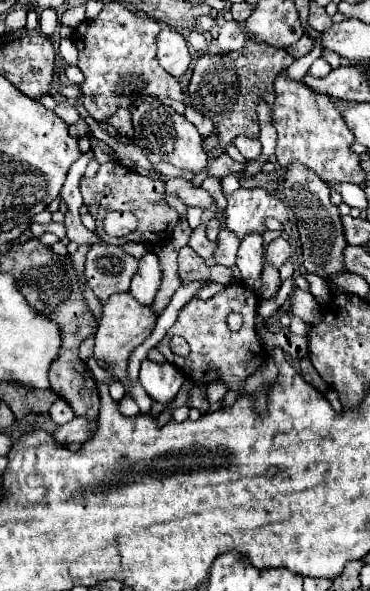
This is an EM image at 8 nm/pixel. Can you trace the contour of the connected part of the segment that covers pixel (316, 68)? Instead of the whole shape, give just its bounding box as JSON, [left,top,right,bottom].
[308,58,332,78]

